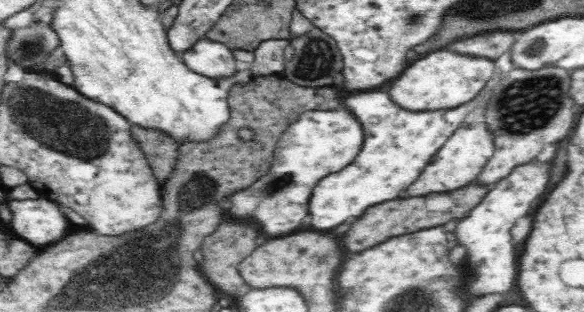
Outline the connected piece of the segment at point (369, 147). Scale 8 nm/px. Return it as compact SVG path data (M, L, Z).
M382 87L374 91L358 91L343 103L345 111L362 127L363 142L356 157L340 171L321 179L308 198L308 220L305 229L328 233L330 229L348 223L346 219L360 217L368 207L398 199L408 185L444 147L448 138L470 123L482 123L490 91L479 93L470 103L446 111L411 113L396 107Z

